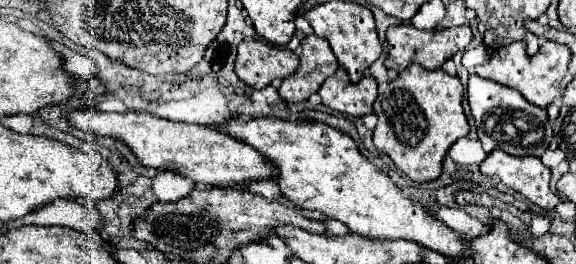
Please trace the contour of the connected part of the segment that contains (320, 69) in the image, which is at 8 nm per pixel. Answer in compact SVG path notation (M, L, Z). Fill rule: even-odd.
M318 35L304 37L300 49L300 67L278 89L280 97L290 103L306 101L338 69L338 61L326 39Z

